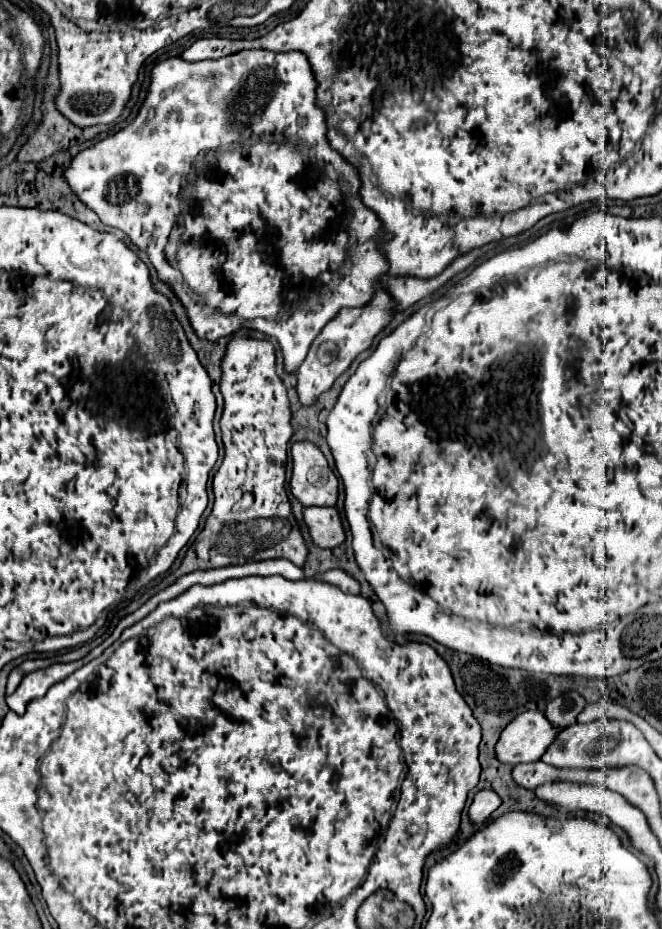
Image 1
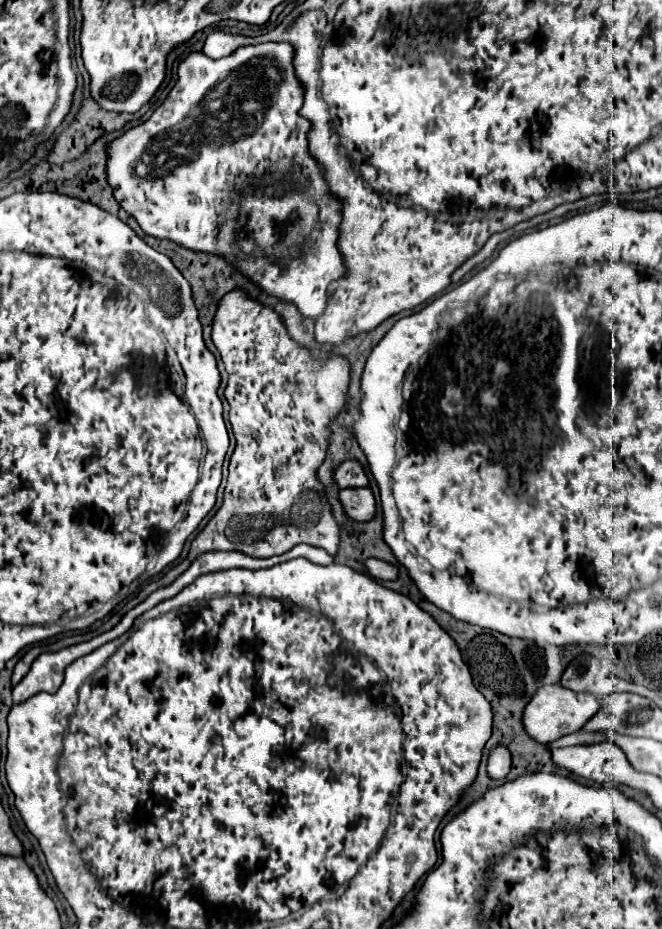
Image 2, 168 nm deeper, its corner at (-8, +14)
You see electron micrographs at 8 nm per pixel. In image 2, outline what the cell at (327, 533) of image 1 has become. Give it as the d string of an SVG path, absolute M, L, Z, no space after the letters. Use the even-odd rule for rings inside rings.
M368 487L364 489L340 489L340 505L344 509L344 513L352 519L352 521L370 521L374 517L376 511L376 503L372 497L372 491Z

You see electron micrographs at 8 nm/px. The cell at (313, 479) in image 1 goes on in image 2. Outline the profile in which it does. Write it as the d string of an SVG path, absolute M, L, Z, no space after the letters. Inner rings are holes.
M342 461L334 469L332 479L338 483L340 489L344 489L344 487L366 487L368 485L366 473L358 461Z

